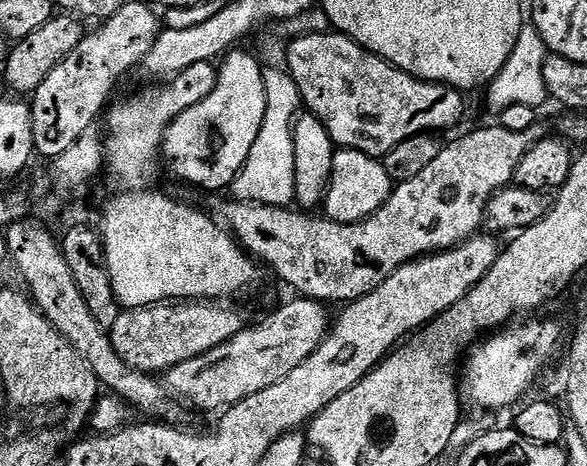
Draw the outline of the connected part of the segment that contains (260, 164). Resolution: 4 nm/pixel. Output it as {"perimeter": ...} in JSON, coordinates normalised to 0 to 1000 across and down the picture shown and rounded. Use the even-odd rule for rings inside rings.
{"perimeter":[[[484,146],[450,150],[455,195],[455,238],[448,247],[448,273],[441,273],[441,298],[421,333],[421,350],[394,399],[402,429],[426,440],[468,440],[492,444],[503,431],[503,307],[499,305],[499,262],[516,234],[513,197],[499,176],[497,161]]]}

